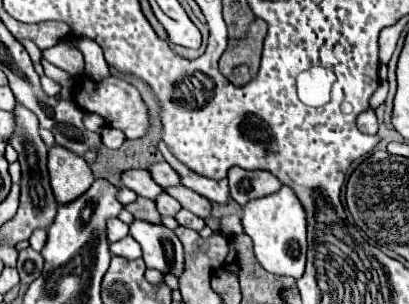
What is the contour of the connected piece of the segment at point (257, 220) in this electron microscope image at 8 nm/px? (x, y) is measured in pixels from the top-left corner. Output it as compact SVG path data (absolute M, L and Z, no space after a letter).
M283 185L277 193L253 199L243 205L241 217L243 231L253 241L253 253L259 263L263 263L265 271L275 275L287 275L299 279L305 271L305 251L307 251L307 215L303 205L291 187Z

